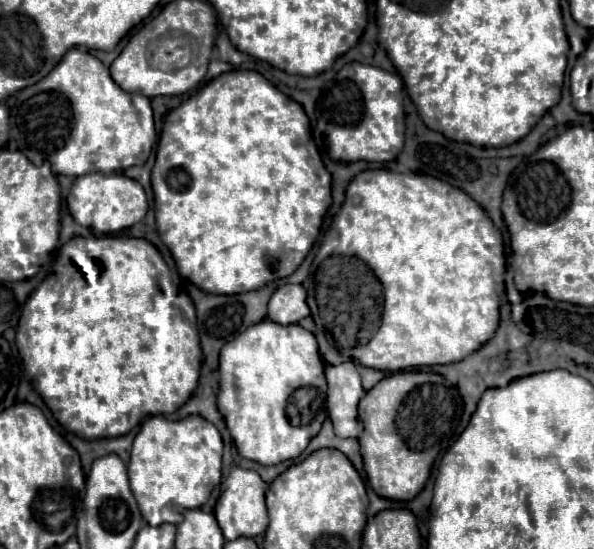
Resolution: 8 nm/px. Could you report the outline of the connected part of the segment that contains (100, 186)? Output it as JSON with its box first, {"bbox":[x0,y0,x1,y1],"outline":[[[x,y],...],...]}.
{"bbox":[67,173,147,233],"outline":[[[87,173],[77,177],[71,185],[67,201],[69,201],[69,213],[73,215],[73,219],[79,225],[89,227],[97,233],[115,233],[115,231],[127,229],[137,221],[141,221],[147,213],[147,197],[143,187],[135,179],[129,179],[119,173],[111,173],[111,175]]]}

